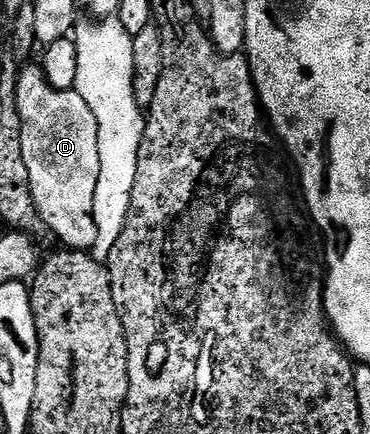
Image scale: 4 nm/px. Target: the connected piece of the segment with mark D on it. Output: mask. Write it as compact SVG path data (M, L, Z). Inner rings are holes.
M30 62L18 73L16 86L16 106L22 119L22 153L30 175L30 192L38 203L47 229L55 232L70 250L93 249L98 231L94 217L96 202L96 182L100 182L100 146L96 114L88 110L88 102L73 90L54 89L37 63Z

